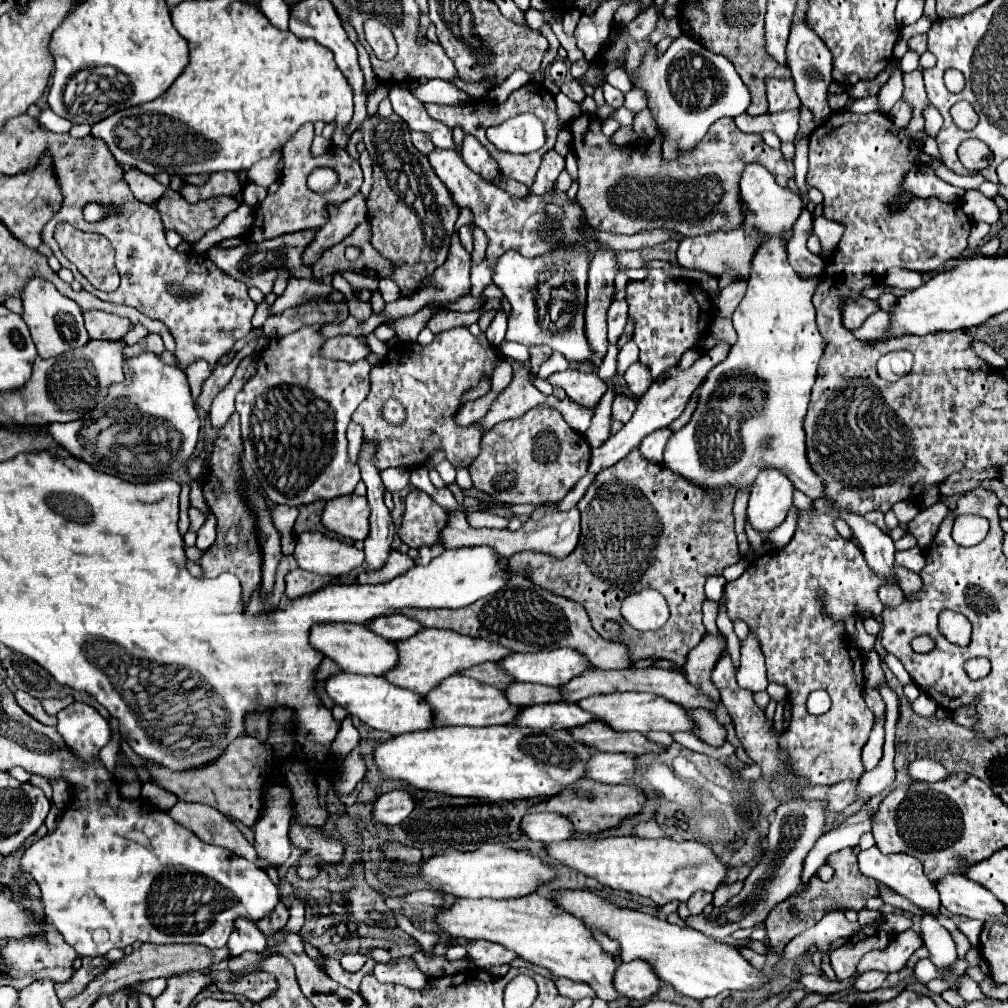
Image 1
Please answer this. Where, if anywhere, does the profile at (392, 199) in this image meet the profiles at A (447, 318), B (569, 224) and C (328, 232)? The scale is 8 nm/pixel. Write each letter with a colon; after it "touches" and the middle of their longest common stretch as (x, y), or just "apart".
A: apart
B: touches (442, 182)
C: touches (367, 208)

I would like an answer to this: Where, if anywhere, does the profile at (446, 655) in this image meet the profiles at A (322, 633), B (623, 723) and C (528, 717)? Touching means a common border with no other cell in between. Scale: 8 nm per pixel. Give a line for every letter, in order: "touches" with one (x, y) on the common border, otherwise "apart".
A: touches (397, 659)
B: apart
C: apart

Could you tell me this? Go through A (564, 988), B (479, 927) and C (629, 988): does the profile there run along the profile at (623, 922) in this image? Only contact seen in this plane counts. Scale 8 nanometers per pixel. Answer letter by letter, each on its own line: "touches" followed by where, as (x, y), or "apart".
A: apart
B: touches (572, 915)
C: touches (646, 963)

